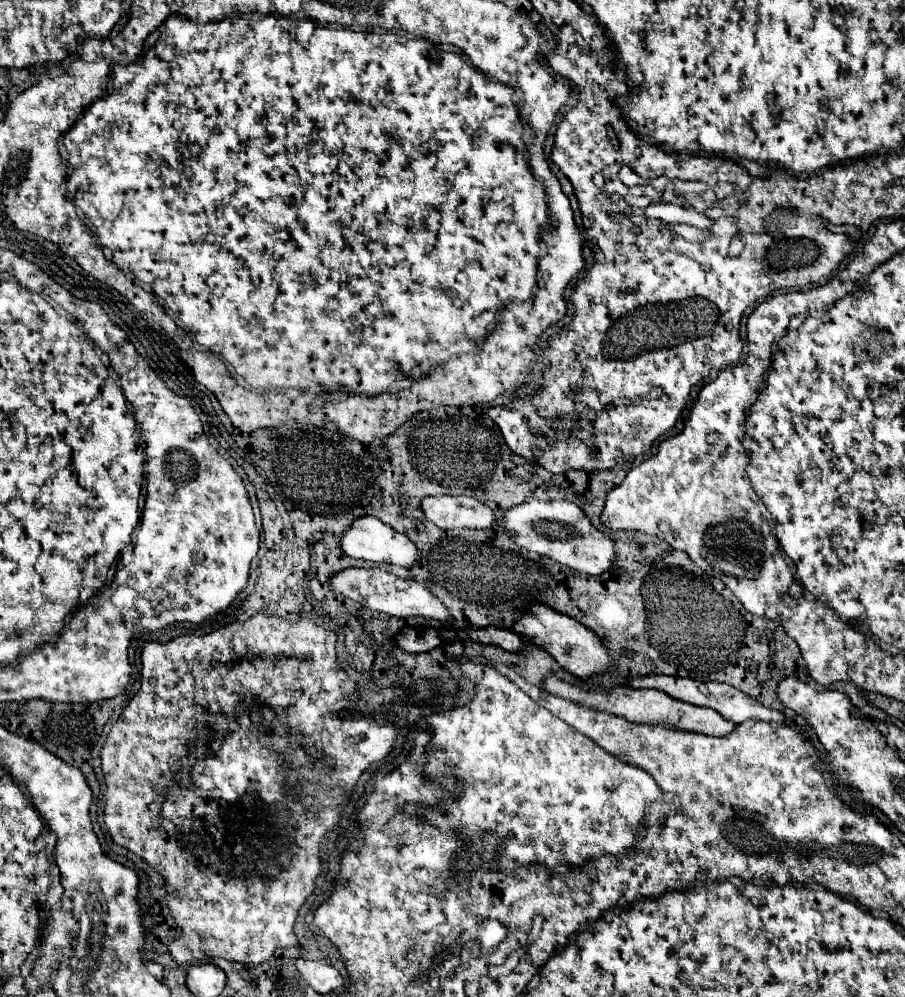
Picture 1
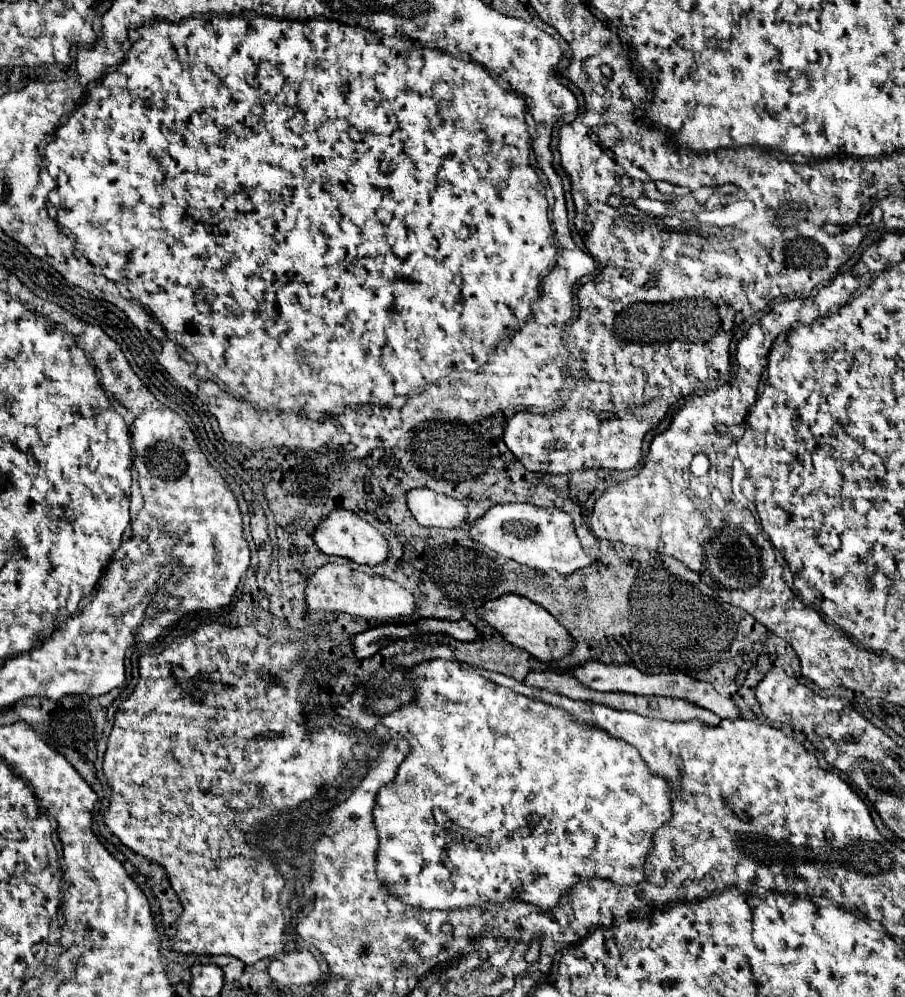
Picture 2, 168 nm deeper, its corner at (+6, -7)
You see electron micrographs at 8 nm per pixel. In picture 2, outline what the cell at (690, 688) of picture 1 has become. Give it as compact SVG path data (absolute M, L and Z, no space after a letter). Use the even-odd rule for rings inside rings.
M594 659L588 661L588 663L582 663L578 669L572 671L572 675L586 687L590 689L596 689L596 691L624 691L624 693L634 693L634 695L664 695L664 697L676 697L676 699L686 699L690 703L696 703L712 713L716 713L718 717L722 719L736 719L740 717L736 705L722 697L710 683L704 683L704 681L698 681L698 679L692 679L684 673L670 673L670 675L664 675L664 673L658 673L658 675L648 675L648 673L642 673L642 671L636 671L636 667L632 665L616 665L616 663L596 663Z

